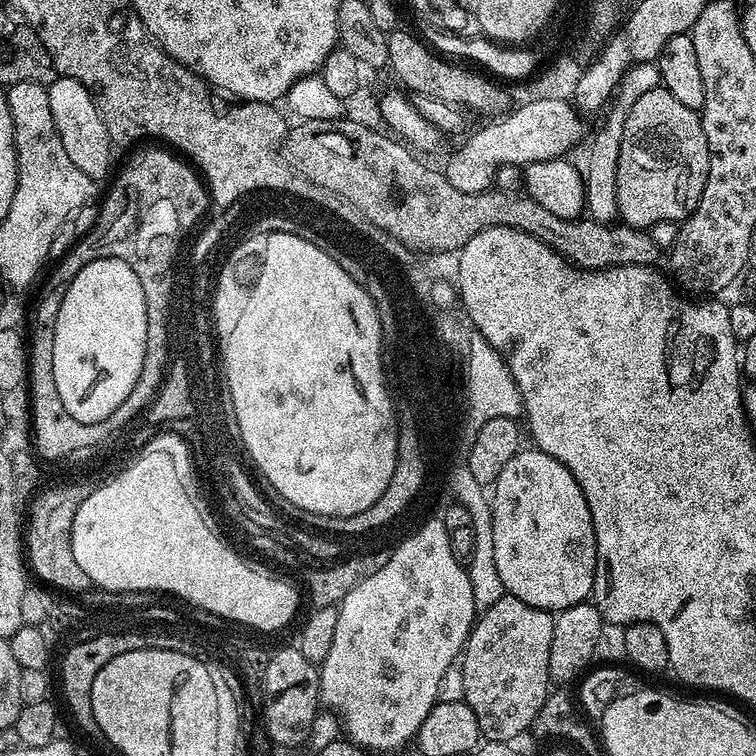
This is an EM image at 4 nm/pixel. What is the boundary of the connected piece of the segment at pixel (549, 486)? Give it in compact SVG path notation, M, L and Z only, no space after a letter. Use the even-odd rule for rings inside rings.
M521 450L516 453L514 458L510 458L510 462L506 462L506 466L502 466L502 470L498 474L495 485L490 492L493 516L494 563L498 568L498 575L502 580L502 586L507 595L518 598L535 608L543 608L546 612L557 614L563 611L564 608L587 601L591 597L594 574L596 573L594 522L590 518L590 506L586 506L586 498L574 478L574 474L570 474L570 470L566 470L566 466L562 466L562 462L558 462L550 454L539 450L531 451Z

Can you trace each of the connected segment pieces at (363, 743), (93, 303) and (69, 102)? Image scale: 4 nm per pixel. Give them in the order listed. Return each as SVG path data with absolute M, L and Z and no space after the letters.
M432 518L419 525L420 536L416 540L408 540L408 544L398 546L393 556L386 560L374 574L370 574L365 580L360 580L350 594L340 601L338 605L338 622L334 626L334 642L330 642L330 654L318 666L320 674L320 698L325 709L336 713L347 739L359 748L367 748L369 753L392 752L395 748L400 748L404 743L415 741L416 731L422 726L426 714L438 703L441 695L440 683L444 680L444 675L448 672L448 667L452 663L457 663L462 649L468 643L468 634L472 631L474 619L477 617L478 609L475 604L474 592L471 590L470 578L468 577L467 567L459 560L454 558L454 550L450 550L450 538L446 538L446 526L440 528L443 519Z
M118 258L90 260L86 266L82 266L82 270L78 270L73 280L67 281L60 307L64 311L62 406L66 406L66 411L78 418L78 422L98 423L109 418L129 397L139 375L146 370L143 366L143 356L146 354L146 305L138 295L141 290L139 272L130 270L130 266Z
M58 76L47 87L50 98L50 112L53 115L55 129L58 130L62 146L70 157L70 162L82 170L87 177L97 182L107 174L112 162L114 145L109 138L105 123L98 114L92 96L76 79Z

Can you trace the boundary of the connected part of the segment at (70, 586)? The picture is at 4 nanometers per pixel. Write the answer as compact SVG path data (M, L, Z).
M64 484L61 488L48 488L40 497L33 499L26 517L26 560L36 571L37 581L43 582L49 589L60 592L78 592L84 594L89 584L86 570L74 562L72 549L72 527L78 514L78 506L88 496L89 485Z

